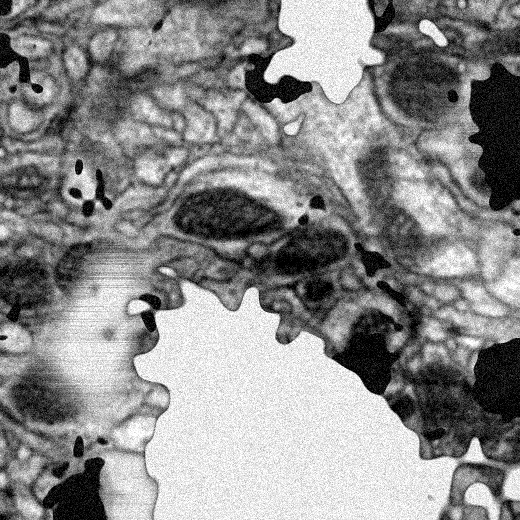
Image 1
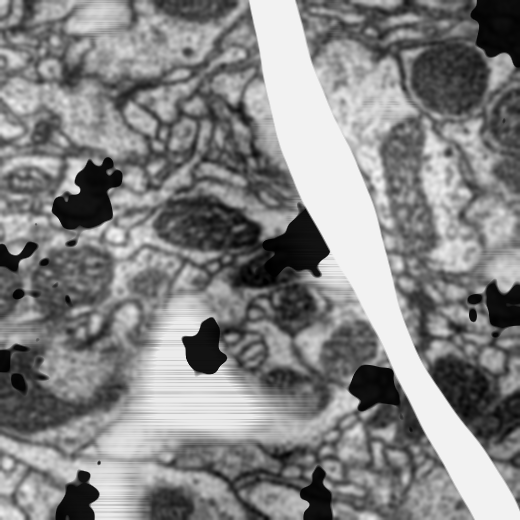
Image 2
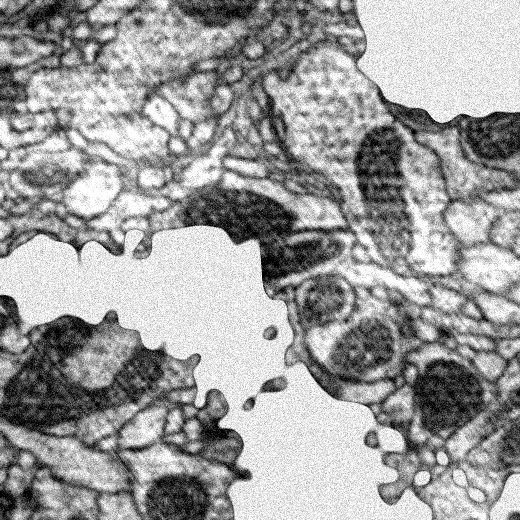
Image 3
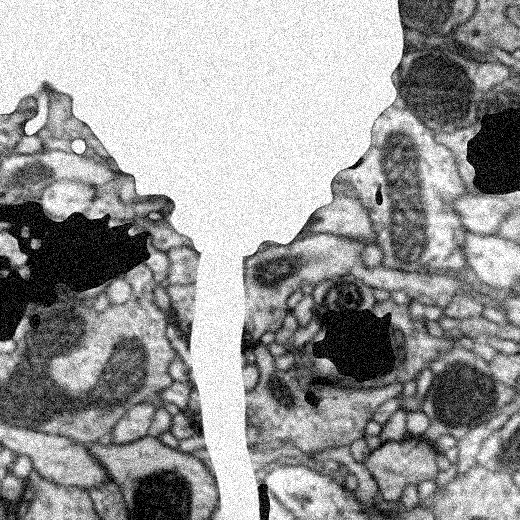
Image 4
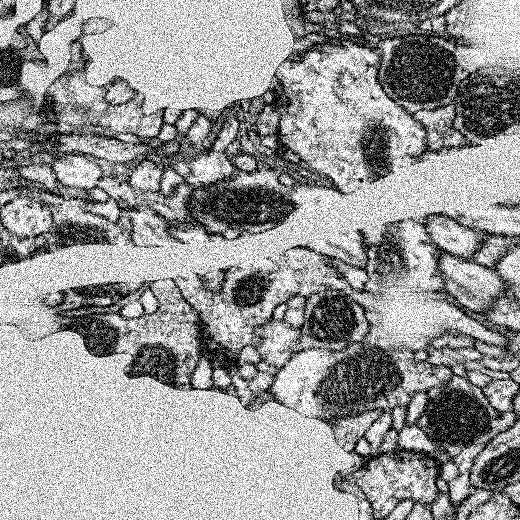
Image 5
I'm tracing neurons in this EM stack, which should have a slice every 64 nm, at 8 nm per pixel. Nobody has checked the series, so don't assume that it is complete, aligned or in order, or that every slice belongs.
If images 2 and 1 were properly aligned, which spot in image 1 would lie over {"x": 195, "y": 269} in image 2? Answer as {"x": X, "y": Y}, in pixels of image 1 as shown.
{"x": 220, "y": 259}

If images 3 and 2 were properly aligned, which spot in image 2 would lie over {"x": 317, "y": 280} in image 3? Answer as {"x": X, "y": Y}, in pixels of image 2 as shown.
{"x": 292, "y": 290}

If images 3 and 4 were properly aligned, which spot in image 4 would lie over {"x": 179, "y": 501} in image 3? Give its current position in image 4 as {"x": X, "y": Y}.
{"x": 165, "y": 501}

